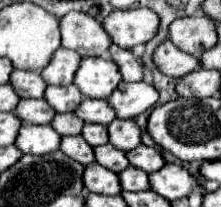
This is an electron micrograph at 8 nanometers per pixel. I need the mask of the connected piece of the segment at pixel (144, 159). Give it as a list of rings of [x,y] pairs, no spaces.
[[[143,144],[137,146],[135,150],[129,150],[127,158],[129,158],[131,166],[141,168],[141,170],[145,170],[147,174],[157,172],[157,168],[165,166],[165,160],[163,160],[161,152],[159,152],[157,148],[149,148],[149,146],[143,146]]]

